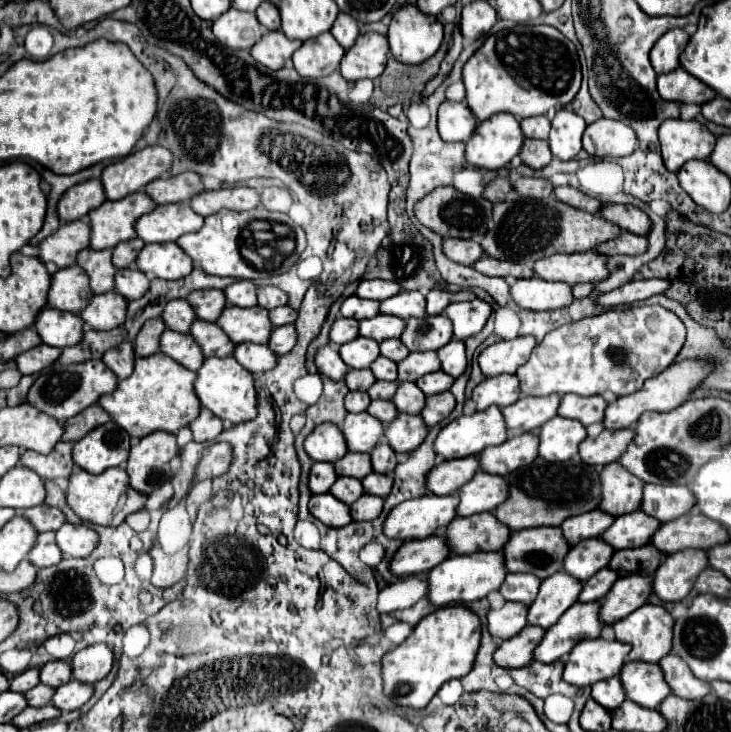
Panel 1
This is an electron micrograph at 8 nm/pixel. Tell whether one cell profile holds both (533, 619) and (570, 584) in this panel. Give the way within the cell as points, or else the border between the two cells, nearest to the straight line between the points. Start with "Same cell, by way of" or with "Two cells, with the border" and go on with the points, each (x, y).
Same cell, by way of (532, 617), (543, 607)

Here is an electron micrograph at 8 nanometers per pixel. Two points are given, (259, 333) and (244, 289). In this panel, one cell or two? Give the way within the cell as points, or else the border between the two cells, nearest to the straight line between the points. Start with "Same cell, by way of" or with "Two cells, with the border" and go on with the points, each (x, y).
Two cells, with the border (228, 305), (243, 308), (255, 307), (256, 305), (258, 305)

